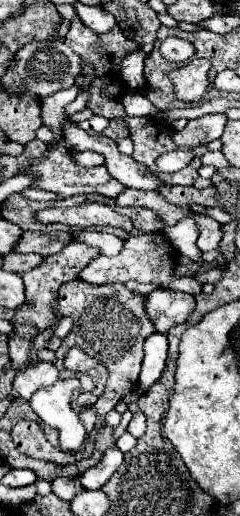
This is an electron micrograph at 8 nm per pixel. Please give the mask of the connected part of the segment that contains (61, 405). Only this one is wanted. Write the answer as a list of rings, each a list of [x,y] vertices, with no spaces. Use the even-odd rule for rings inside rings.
[[[77,378],[57,380],[51,386],[39,388],[29,400],[33,412],[41,418],[41,422],[59,432],[61,450],[73,452],[81,448],[87,436],[85,426],[79,420],[79,414],[71,408],[71,398],[77,388],[79,388]]]

